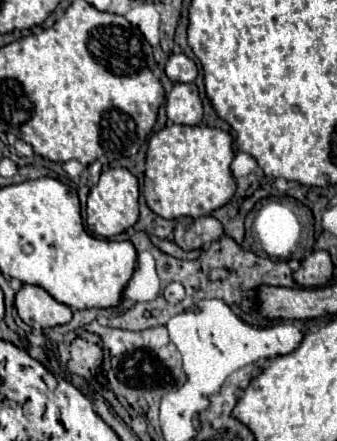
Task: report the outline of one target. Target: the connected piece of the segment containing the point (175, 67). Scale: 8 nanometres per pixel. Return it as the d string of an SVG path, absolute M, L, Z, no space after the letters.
M172 54L168 58L164 70L172 82L194 82L196 74L198 74L196 64L184 54Z

